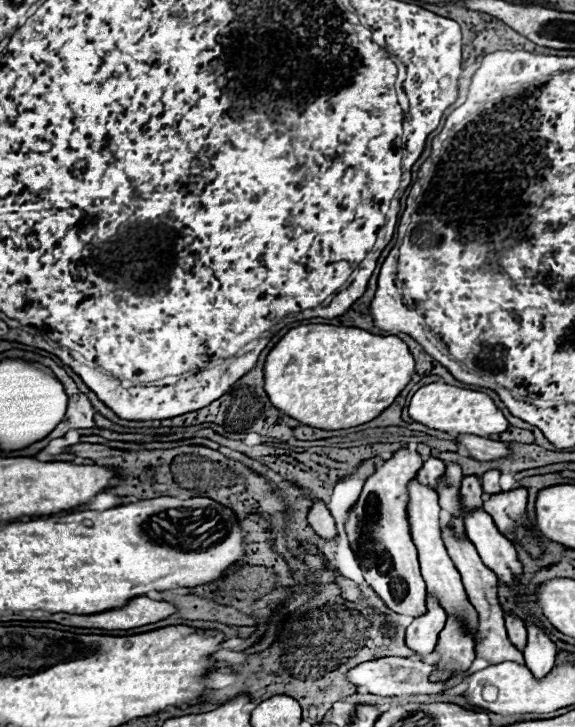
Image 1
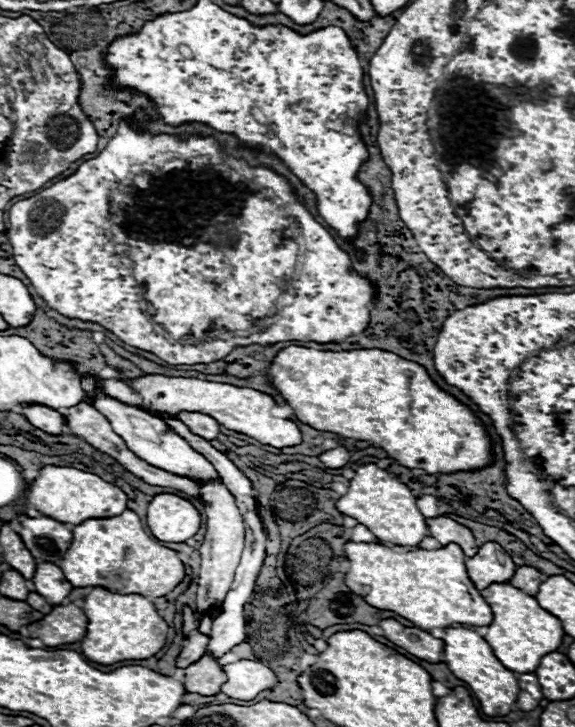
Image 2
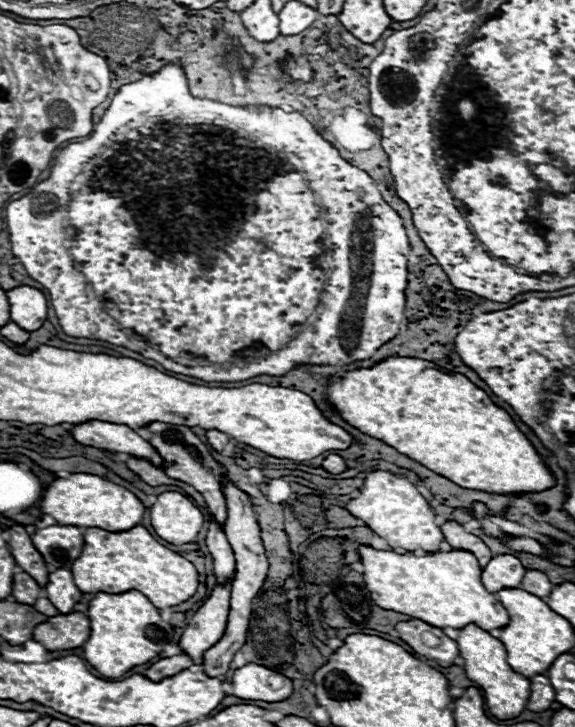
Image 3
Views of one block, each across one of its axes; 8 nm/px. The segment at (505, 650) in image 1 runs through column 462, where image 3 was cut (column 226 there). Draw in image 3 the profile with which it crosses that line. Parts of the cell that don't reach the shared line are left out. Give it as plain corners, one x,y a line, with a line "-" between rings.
210,518
210,528
208,528
208,536
206,536
206,546
212,554
214,560
214,572
218,582
228,582
230,578
234,578
236,572
236,560
234,560
234,552
224,536
224,532
220,530
220,526
214,522
214,518

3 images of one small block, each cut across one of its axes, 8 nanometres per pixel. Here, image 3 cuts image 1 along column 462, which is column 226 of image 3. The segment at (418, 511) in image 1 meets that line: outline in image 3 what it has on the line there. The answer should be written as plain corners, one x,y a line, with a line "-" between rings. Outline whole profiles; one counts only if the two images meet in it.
216,586
210,598
186,626
178,646
184,654
192,656
194,664
204,664
204,652
224,636
228,610
230,610
230,586

